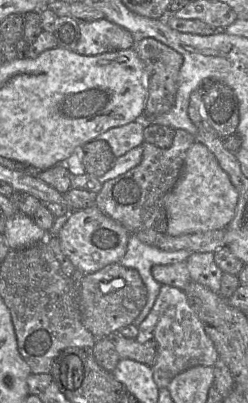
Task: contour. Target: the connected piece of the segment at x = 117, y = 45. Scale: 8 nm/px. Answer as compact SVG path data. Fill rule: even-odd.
M103 18L79 21L80 38L75 52L81 55L98 55L132 48L132 34L125 28Z

